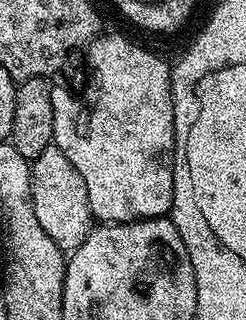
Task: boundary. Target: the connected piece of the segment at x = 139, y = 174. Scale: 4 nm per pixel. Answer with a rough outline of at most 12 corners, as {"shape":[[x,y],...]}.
{"shape":[[87,46],[84,105],[52,85],[52,140],[100,223],[171,214],[172,71]]}

